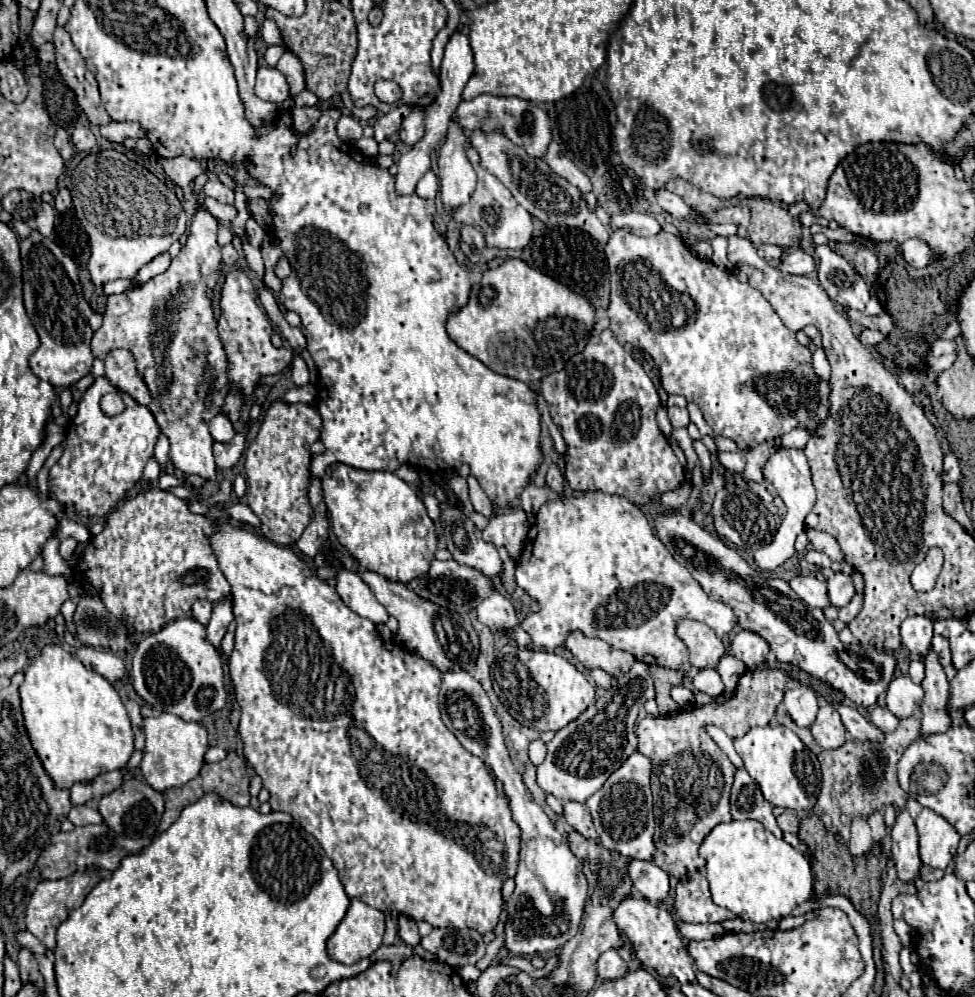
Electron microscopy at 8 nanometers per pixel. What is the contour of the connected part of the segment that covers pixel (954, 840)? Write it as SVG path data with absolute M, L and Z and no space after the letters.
M923 808L915 818L919 832L919 856L923 864L933 868L947 868L959 848L959 832L931 808Z

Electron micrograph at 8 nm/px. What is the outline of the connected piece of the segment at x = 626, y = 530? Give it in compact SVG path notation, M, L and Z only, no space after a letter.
M585 492L583 496L571 496L561 502L545 502L535 516L535 524L517 560L515 582L539 604L539 612L527 616L521 628L531 634L537 646L547 650L563 646L571 632L581 630L587 638L601 638L609 646L625 650L649 666L663 666L687 674L691 670L689 652L675 636L675 620L693 618L705 622L719 638L729 634L737 624L733 610L723 602L711 600L689 570L665 550L645 514L627 498L605 492Z

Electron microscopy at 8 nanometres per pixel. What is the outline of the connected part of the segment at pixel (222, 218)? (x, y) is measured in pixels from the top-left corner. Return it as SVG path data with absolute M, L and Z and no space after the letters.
M205 198L205 208L219 220L219 222L233 222L235 220L235 216L237 216L237 208L235 206L225 206L225 204L221 204L221 202L217 202L215 198Z

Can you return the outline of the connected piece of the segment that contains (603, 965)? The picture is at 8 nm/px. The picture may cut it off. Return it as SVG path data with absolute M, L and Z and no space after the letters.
M607 950L597 960L597 976L603 980L615 980L621 978L627 972L627 962L617 954L617 950Z

